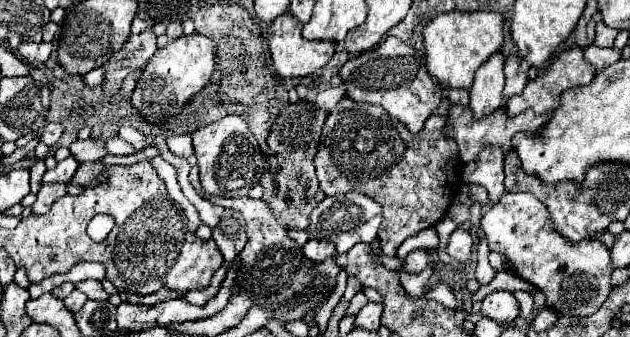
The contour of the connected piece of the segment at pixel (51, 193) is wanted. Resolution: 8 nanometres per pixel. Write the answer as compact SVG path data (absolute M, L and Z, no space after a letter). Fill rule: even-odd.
M65 183L59 184L45 184L41 190L39 190L39 194L37 194L37 202L33 204L33 214L45 214L51 206L53 206L53 202L57 200L57 198L61 198L68 193L68 185Z

